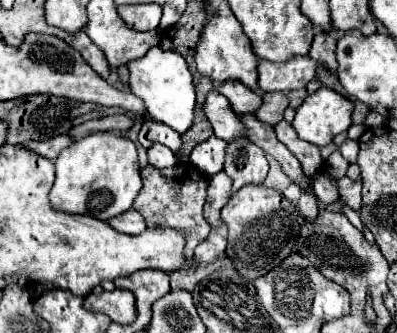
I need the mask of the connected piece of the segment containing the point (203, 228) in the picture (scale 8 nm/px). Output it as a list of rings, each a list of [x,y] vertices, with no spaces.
[[[179,162],[173,168],[155,168],[147,164],[141,168],[141,178],[143,178],[143,188],[133,202],[133,208],[143,214],[147,228],[161,226],[161,228],[181,230],[187,240],[183,254],[187,260],[191,260],[195,246],[203,242],[203,238],[211,232],[211,226],[203,218],[207,178],[191,162]]]

